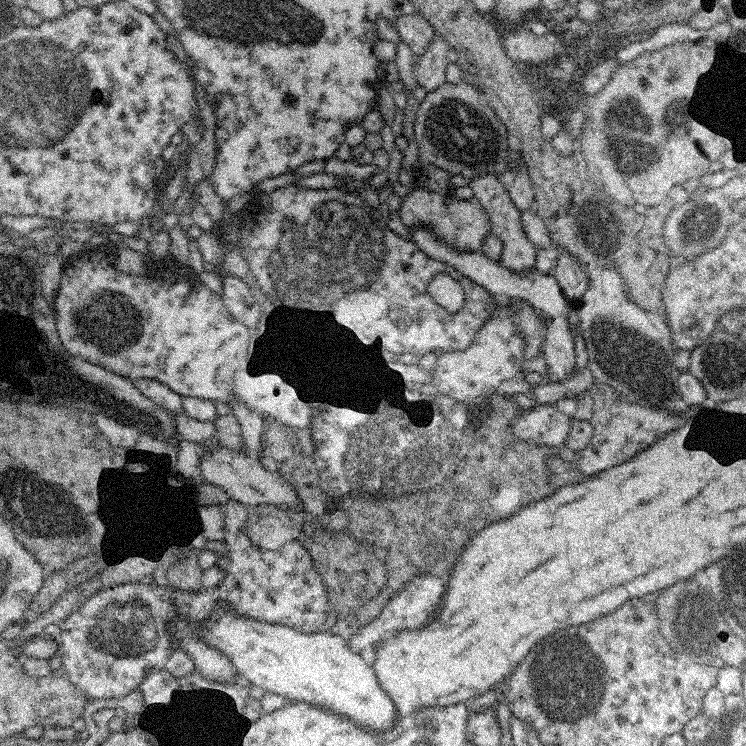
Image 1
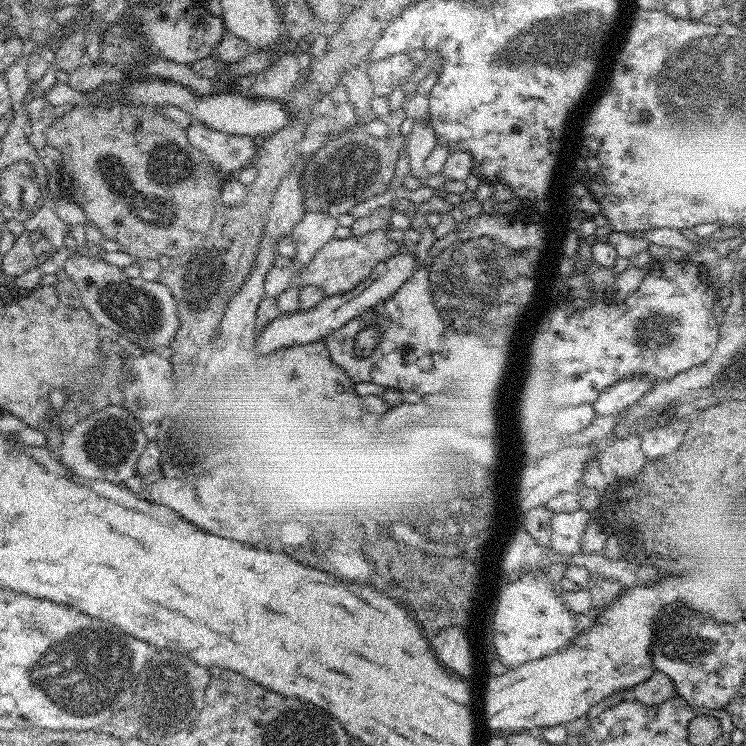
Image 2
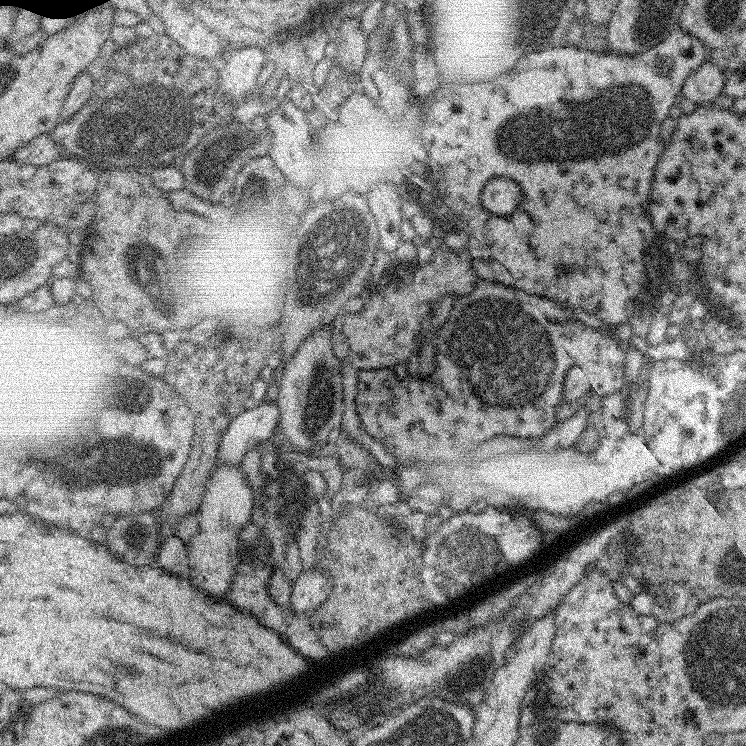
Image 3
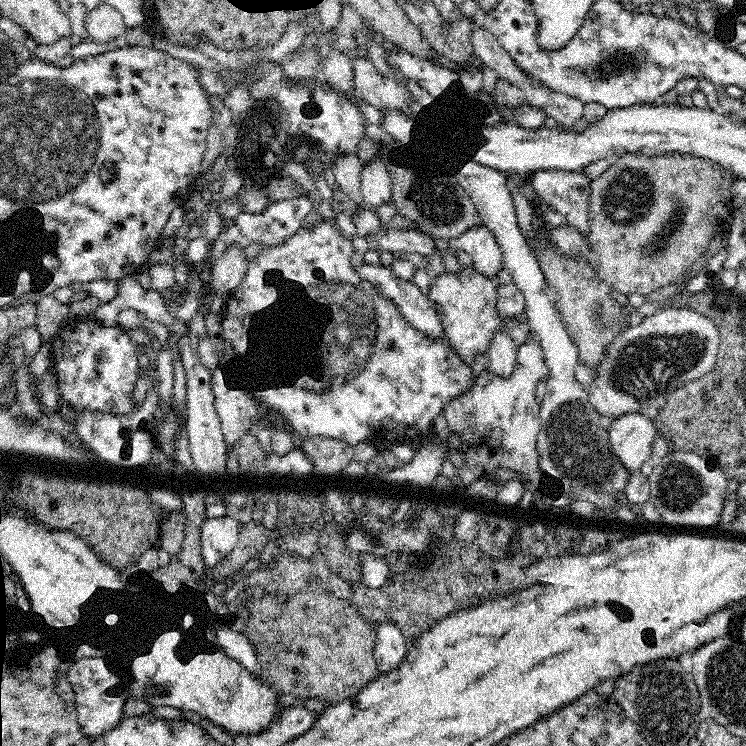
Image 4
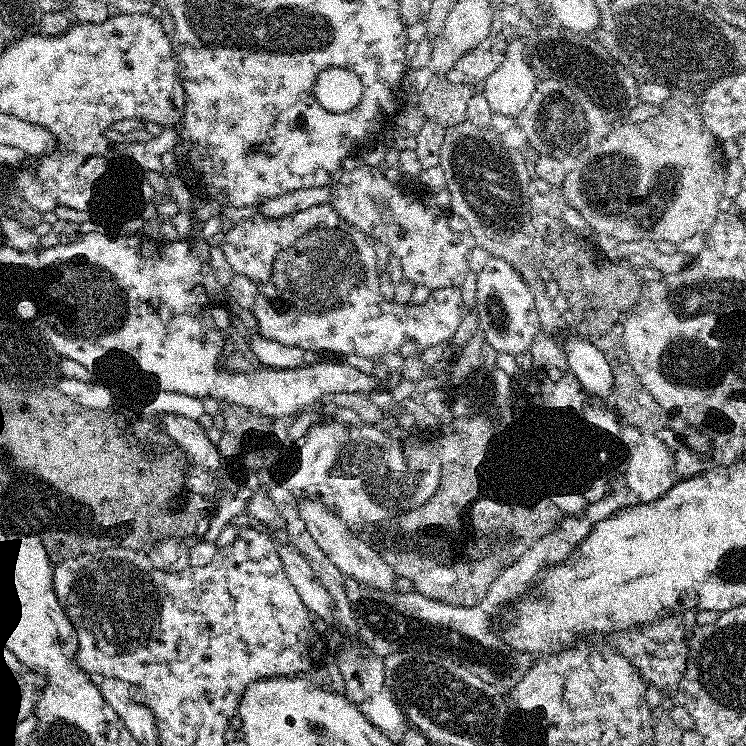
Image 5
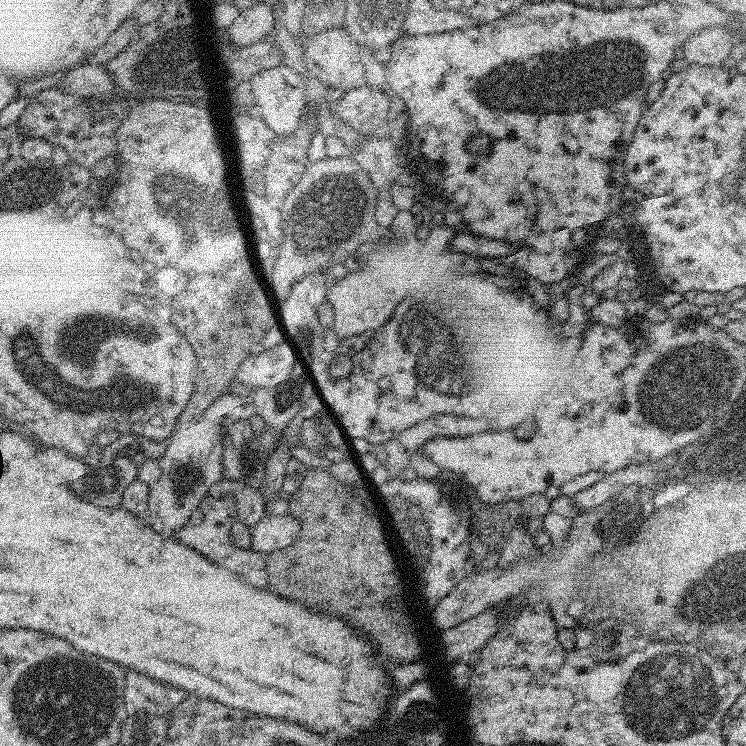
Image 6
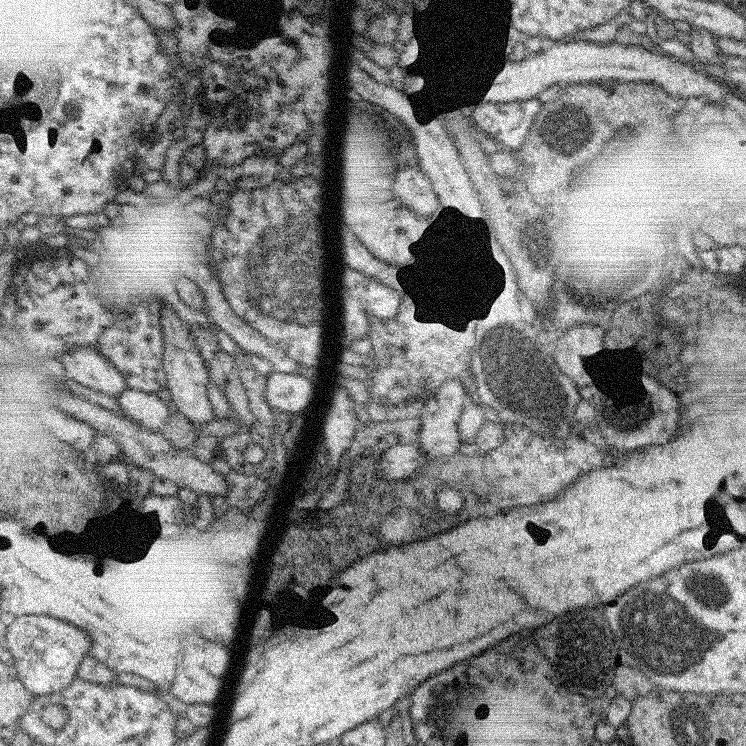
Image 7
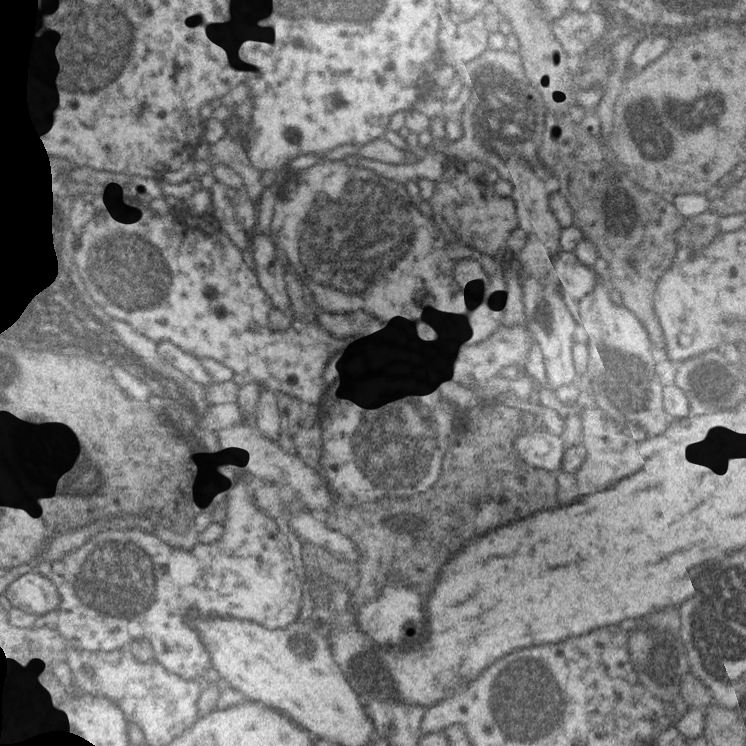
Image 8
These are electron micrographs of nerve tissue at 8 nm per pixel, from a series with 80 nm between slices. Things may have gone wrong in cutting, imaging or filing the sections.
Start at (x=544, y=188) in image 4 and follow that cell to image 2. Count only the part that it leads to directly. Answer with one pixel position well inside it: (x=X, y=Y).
(x=228, y=153)

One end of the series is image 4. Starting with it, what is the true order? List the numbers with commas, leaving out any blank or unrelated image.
4, 7, 2, 1, 8, 6, 3, 5

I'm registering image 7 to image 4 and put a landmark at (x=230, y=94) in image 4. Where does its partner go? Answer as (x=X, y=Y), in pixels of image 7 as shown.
(x=199, y=39)

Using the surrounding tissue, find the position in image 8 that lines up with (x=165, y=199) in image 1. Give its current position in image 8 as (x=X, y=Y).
(x=202, y=160)

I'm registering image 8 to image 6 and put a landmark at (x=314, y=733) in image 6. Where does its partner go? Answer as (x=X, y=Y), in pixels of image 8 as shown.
(x=503, y=654)

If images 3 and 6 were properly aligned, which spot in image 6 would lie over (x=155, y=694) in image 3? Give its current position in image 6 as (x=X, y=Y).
(x=97, y=627)

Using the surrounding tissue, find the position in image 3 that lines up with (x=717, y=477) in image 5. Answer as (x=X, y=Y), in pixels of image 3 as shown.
(x=143, y=578)

